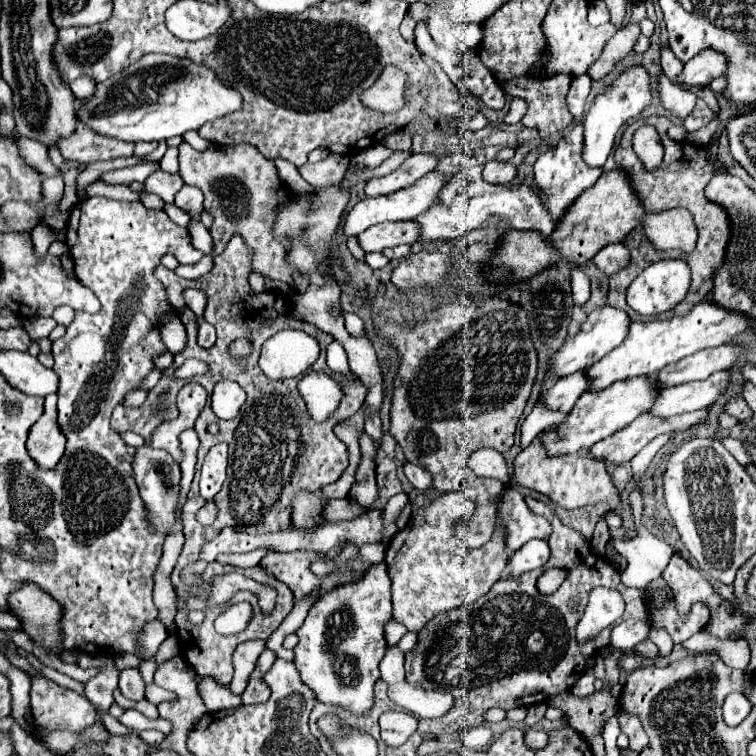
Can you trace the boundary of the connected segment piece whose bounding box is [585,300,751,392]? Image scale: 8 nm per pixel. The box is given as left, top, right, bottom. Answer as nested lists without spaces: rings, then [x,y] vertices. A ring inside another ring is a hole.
[[[707,300],[699,302],[687,316],[673,316],[671,320],[655,320],[655,322],[631,322],[623,344],[613,348],[603,360],[599,360],[597,364],[585,370],[589,376],[587,390],[599,392],[617,380],[651,376],[671,362],[679,362],[681,358],[691,356],[705,348],[715,348],[725,344],[731,336],[747,330],[749,324],[751,324],[749,318],[737,312],[723,310],[715,302],[707,302]]]

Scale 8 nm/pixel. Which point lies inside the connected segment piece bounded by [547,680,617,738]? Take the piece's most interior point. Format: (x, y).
(587, 716)

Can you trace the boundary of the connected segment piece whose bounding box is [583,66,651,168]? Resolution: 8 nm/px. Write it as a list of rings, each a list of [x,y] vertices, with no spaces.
[[[635,66],[627,72],[623,72],[613,86],[609,86],[601,96],[595,98],[587,118],[585,118],[585,130],[583,130],[583,162],[591,168],[601,168],[613,148],[617,130],[629,120],[635,118],[643,108],[647,108],[651,102],[649,92],[649,74],[643,66]]]

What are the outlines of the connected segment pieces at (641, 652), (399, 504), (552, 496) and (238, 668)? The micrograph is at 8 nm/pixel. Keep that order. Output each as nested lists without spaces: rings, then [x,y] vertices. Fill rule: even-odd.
[[[651,640],[639,642],[639,644],[633,648],[633,652],[635,652],[637,656],[641,656],[641,658],[657,658],[657,646],[651,642]]]
[[[405,492],[395,494],[395,496],[387,502],[387,506],[385,506],[385,538],[387,538],[387,540],[391,540],[391,536],[397,532],[397,530],[393,530],[393,526],[391,526],[393,516],[397,516],[407,502],[409,502],[409,496],[407,496]]]
[[[535,438],[515,460],[513,460],[513,474],[511,482],[523,488],[533,488],[535,492],[547,496],[551,502],[557,502],[559,506],[573,510],[587,504],[597,502],[609,502],[611,511],[622,519],[632,517],[632,510],[628,503],[617,498],[615,486],[611,482],[611,476],[607,474],[607,468],[601,460],[595,460],[587,456],[589,450],[581,450],[575,454],[565,456],[547,456],[541,442]]]
[[[251,640],[251,642],[243,642],[237,646],[237,650],[235,650],[235,676],[229,684],[233,694],[243,694],[249,674],[253,672],[255,662],[263,650],[265,650],[263,640]]]

